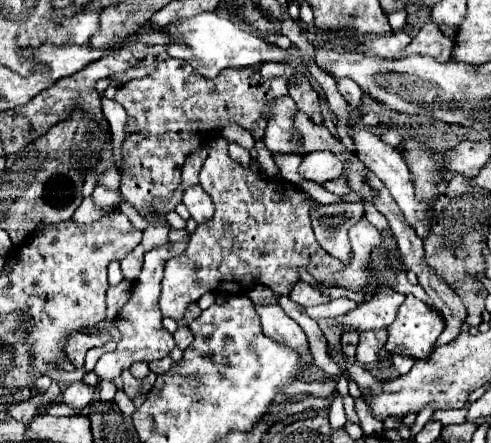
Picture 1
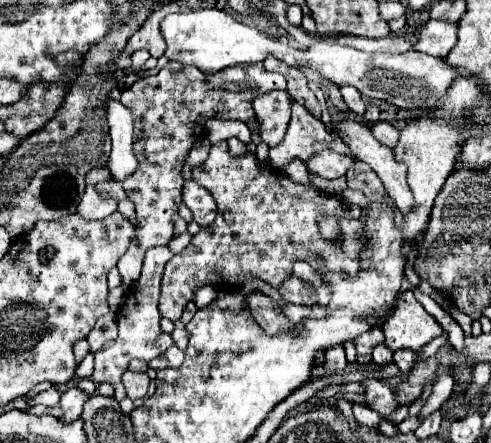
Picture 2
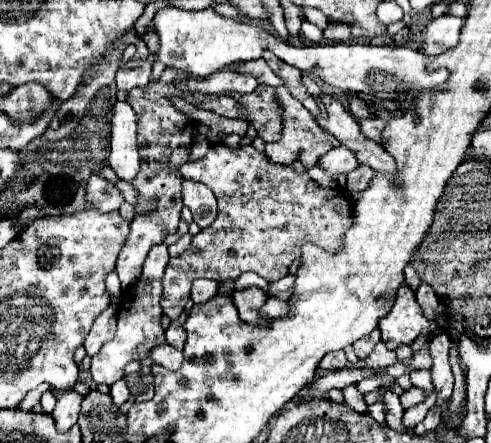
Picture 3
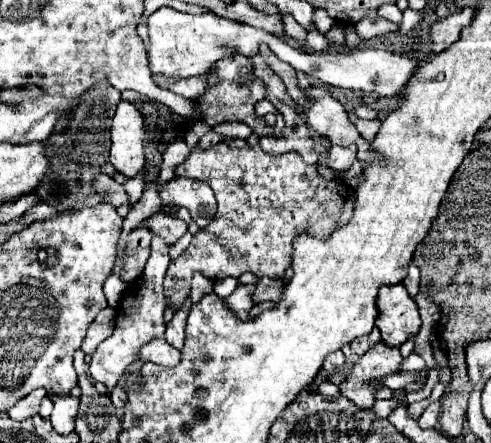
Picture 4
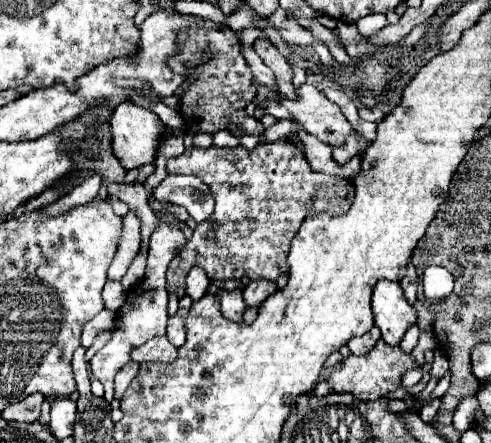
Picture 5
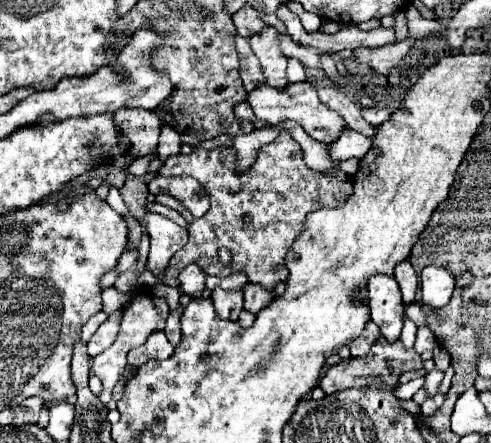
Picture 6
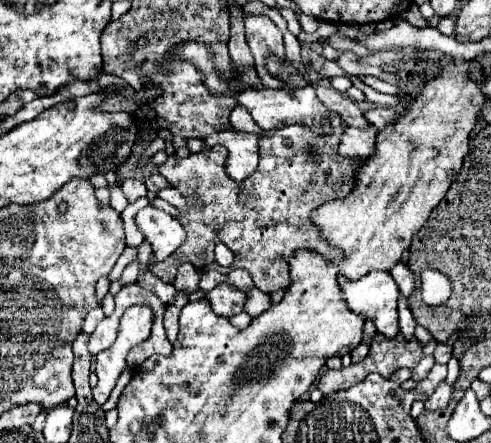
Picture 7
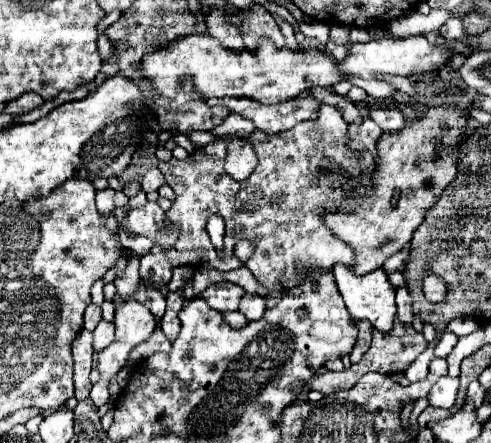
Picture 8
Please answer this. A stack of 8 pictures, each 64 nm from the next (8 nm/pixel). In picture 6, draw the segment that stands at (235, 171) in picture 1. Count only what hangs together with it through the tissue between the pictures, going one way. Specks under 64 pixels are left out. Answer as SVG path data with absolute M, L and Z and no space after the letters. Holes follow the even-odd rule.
M282 130L274 142L264 144L254 166L240 176L234 174L234 150L230 148L198 148L188 156L170 156L158 174L196 178L210 196L210 210L188 224L188 244L170 258L168 268L164 270L164 284L174 288L178 288L178 272L194 262L204 274L230 276L232 272L244 272L252 284L274 290L278 282L286 282L288 278L284 258L296 236L304 230L306 214L324 206L340 206L352 194L352 178L340 168L334 168L332 172L308 168L300 144L288 130ZM220 246L230 250L230 264L218 260Z

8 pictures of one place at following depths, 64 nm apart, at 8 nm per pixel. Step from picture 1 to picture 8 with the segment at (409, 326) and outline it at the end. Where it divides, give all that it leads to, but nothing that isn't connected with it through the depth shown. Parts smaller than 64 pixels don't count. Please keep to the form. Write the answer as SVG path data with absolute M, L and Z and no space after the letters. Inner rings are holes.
M336 264L332 268L336 284L338 284L338 292L342 294L346 308L350 312L352 318L356 320L368 320L372 322L374 328L380 328L380 332L388 332L392 328L392 320L396 316L396 302L394 302L394 286L388 282L386 272L382 268L376 268L368 274L354 274L352 268L344 266L344 264Z

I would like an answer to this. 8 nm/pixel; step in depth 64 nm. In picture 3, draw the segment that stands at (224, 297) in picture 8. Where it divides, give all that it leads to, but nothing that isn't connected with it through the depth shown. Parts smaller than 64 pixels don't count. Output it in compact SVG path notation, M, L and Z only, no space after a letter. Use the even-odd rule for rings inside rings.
M250 286L250 288L244 288L244 290L236 290L232 294L232 300L234 300L234 306L238 308L240 320L244 320L248 324L264 324L264 320L268 318L268 316L258 314L262 304L266 302L266 296L260 288Z

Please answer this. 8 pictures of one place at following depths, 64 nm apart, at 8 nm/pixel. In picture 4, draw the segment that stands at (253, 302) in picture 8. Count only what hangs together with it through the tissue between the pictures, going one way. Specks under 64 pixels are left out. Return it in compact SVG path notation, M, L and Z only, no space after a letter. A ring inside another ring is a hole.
M260 278L258 284L256 284L256 290L252 294L252 302L258 304L258 302L276 302L280 292L282 292L282 282L280 280L272 280L272 278Z

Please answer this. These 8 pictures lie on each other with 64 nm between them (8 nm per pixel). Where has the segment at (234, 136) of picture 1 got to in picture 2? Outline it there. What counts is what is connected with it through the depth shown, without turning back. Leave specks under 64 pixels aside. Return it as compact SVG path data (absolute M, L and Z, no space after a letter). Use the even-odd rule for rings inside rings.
M208 118L206 120L206 138L216 144L220 140L228 140L230 136L236 136L244 144L250 142L250 128L240 120L224 120L224 118Z

